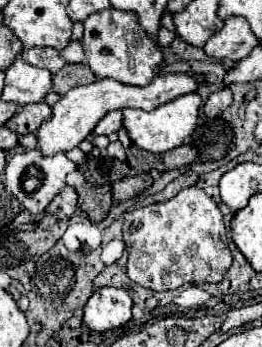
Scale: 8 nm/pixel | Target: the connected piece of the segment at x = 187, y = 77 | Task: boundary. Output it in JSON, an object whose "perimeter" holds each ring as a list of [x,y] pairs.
{"perimeter":[[[175,72],[175,74],[163,74],[163,76],[155,76],[147,86],[129,86],[111,78],[103,78],[97,80],[93,84],[85,84],[85,86],[77,86],[73,90],[69,90],[65,96],[61,96],[61,100],[53,106],[53,118],[43,122],[41,128],[35,132],[37,140],[39,140],[39,150],[43,150],[43,154],[51,156],[57,152],[67,152],[75,146],[79,146],[79,142],[83,142],[93,128],[97,126],[97,122],[111,110],[123,110],[123,108],[141,108],[141,110],[155,110],[157,106],[171,102],[183,94],[195,92],[199,88],[199,84],[203,82],[201,76],[197,76],[195,72]]]}

